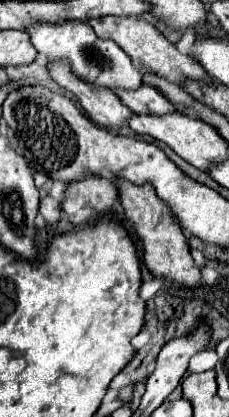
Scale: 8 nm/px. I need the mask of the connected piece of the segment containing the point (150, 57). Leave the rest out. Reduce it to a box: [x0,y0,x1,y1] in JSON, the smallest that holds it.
[89,16,211,84]

